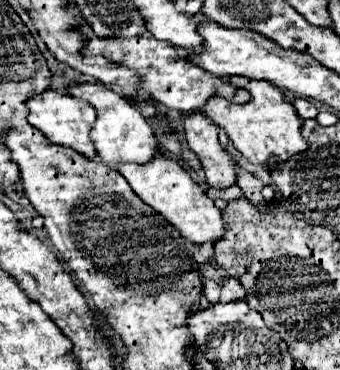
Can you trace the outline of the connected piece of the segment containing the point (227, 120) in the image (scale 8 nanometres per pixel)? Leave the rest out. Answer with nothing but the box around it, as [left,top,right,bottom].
[204,76,308,168]

